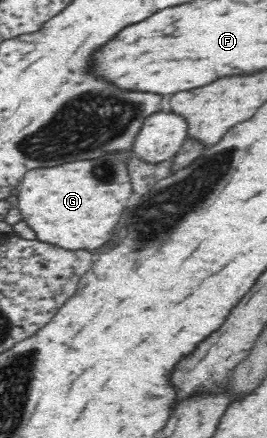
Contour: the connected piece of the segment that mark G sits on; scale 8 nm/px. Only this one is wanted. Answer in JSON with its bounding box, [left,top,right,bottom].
[18,150,134,250]

